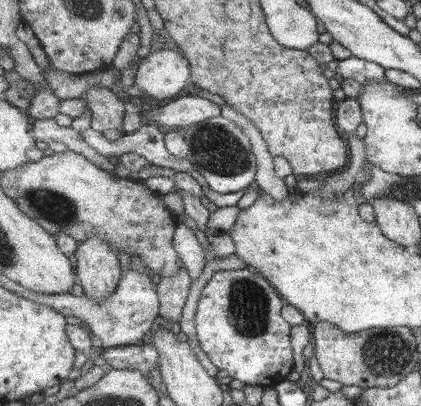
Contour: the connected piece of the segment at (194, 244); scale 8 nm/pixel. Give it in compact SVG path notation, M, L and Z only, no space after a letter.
M183 211L177 217L178 226L173 245L175 245L177 253L179 253L184 262L185 268L189 270L192 280L195 280L197 277L201 277L207 259L205 251L201 247L201 241L195 237L194 230L184 223L185 214L187 214L186 211Z

